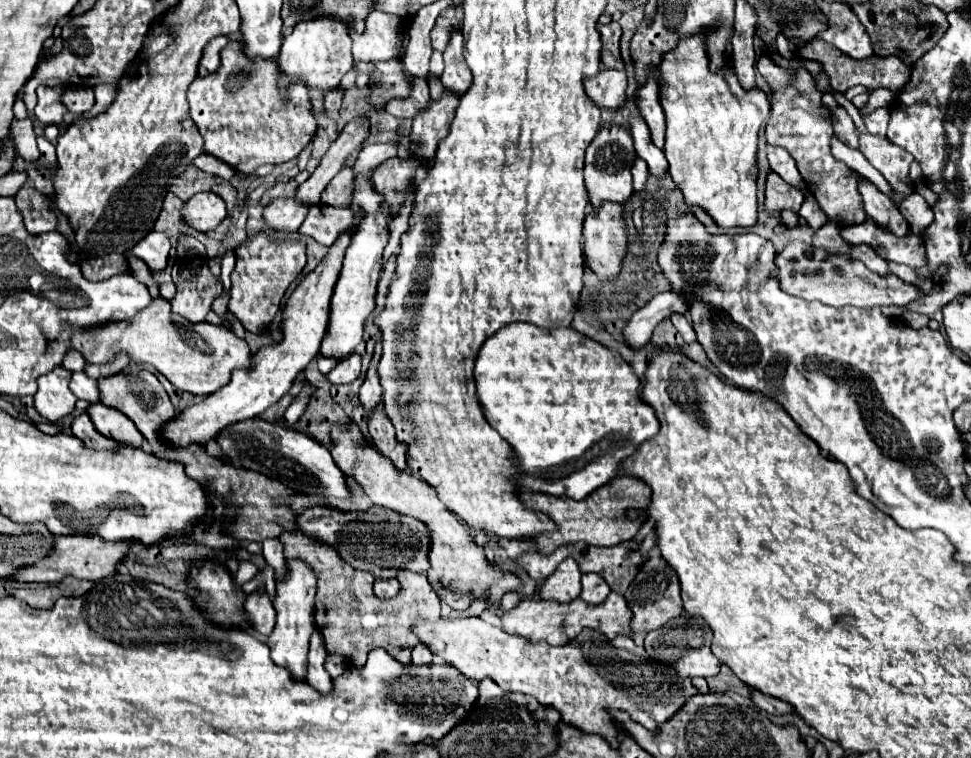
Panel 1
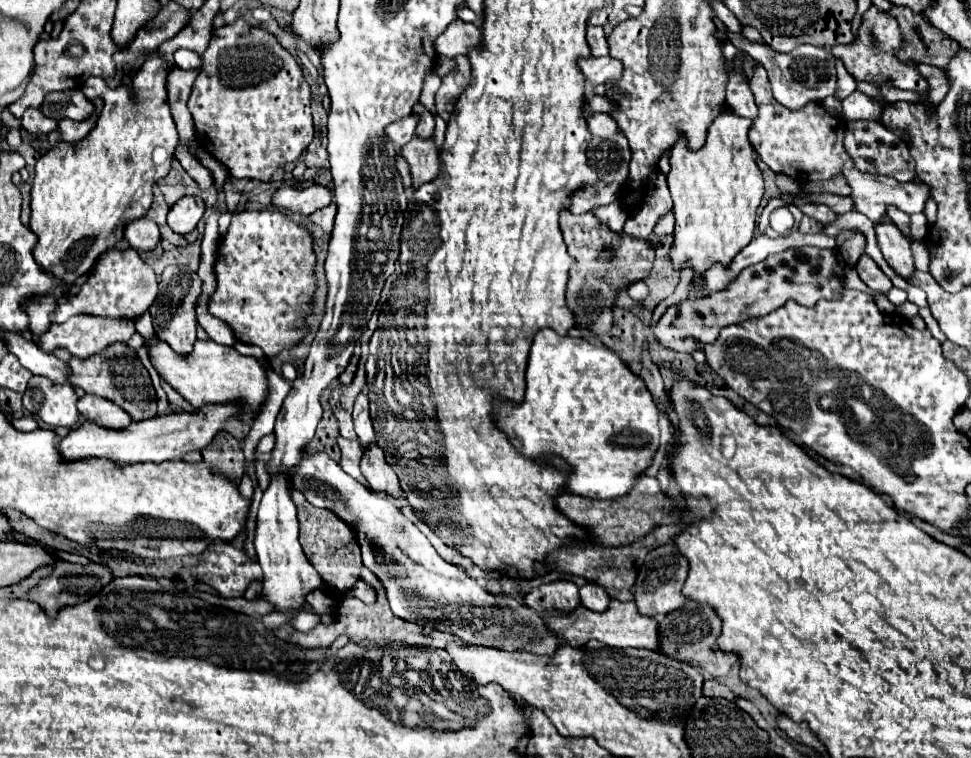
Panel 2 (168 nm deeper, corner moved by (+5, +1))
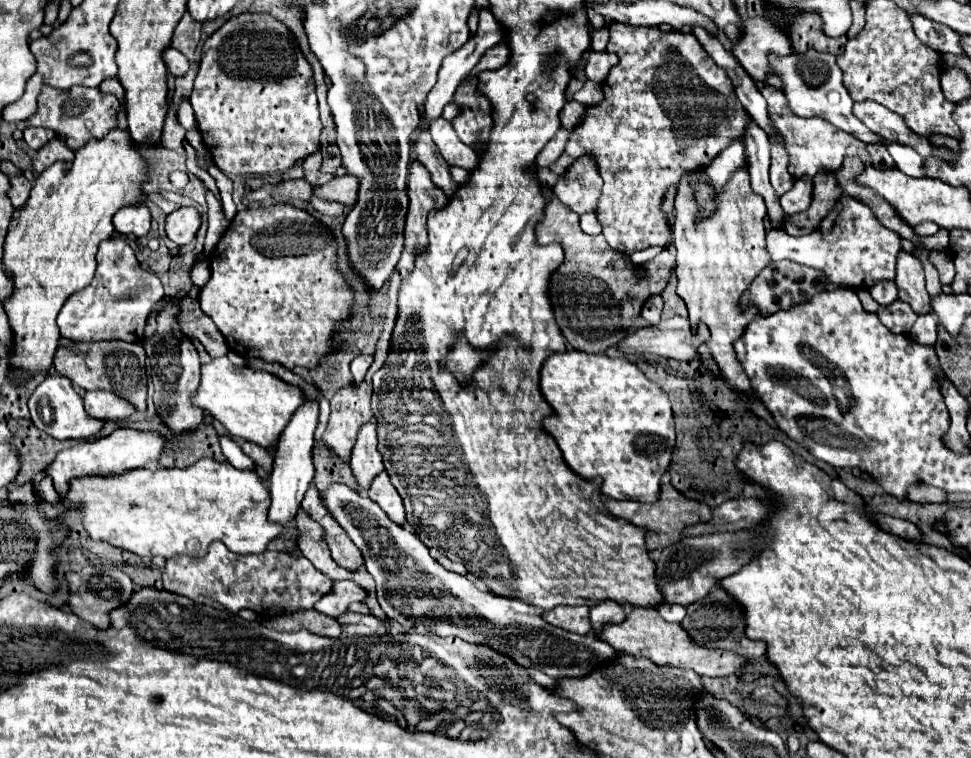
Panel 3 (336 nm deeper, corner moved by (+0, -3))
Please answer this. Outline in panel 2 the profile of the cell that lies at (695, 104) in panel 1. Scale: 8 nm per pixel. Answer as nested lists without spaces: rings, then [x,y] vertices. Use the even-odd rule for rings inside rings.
[[[722,108],[722,112],[714,118],[714,122],[708,128],[706,144],[700,150],[690,150],[686,136],[680,136],[670,152],[670,172],[668,172],[668,188],[674,200],[674,216],[676,216],[676,228],[674,228],[674,248],[670,252],[670,258],[674,260],[674,266],[680,268],[682,260],[690,258],[692,266],[696,270],[694,280],[698,282],[704,272],[714,262],[728,264],[736,252],[740,252],[746,244],[750,244],[756,228],[756,210],[760,206],[762,194],[764,194],[764,178],[762,170],[756,164],[756,152],[752,148],[752,142],[748,140],[748,128],[752,126],[752,120],[738,116],[732,108]]]

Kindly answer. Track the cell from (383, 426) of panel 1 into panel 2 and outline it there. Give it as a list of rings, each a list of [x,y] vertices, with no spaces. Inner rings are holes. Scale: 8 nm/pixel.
[[[370,444],[364,448],[364,456],[362,456],[362,474],[368,480],[368,486],[374,492],[386,492],[394,498],[404,496],[398,476],[392,470],[392,466],[386,460],[384,450],[378,444]]]

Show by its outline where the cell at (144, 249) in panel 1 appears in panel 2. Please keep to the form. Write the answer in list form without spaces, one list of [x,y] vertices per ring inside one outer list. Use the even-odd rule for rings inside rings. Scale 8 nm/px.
[[[148,218],[132,220],[128,224],[128,230],[124,232],[124,240],[134,250],[152,252],[160,244],[160,230],[158,230],[156,222],[148,220]]]

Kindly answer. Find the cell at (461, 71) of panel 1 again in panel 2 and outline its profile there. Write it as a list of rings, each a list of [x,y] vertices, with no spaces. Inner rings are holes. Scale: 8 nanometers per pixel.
[[[456,56],[454,62],[456,62],[456,68],[450,70],[442,78],[442,86],[436,94],[436,110],[446,122],[450,118],[452,110],[454,110],[454,104],[456,104],[460,92],[468,86],[468,80],[470,80],[470,76],[468,76],[468,68],[470,68],[468,58],[466,56]]]

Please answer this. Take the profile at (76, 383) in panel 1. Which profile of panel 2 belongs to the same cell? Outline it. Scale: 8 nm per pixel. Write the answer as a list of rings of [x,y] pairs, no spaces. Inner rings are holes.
[[[8,336],[8,340],[4,340],[8,350],[20,360],[20,364],[24,368],[28,368],[32,374],[40,374],[50,378],[52,382],[60,382],[60,384],[68,384],[68,378],[72,376],[72,370],[68,368],[68,364],[64,364],[62,360],[58,360],[52,354],[42,352],[36,344],[32,344],[32,340],[24,338],[24,336]]]

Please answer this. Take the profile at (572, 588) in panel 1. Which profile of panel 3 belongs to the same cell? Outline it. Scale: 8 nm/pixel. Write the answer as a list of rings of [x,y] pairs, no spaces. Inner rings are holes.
[[[557,606],[549,612],[543,612],[543,618],[567,632],[575,634],[589,634],[591,632],[591,620],[589,620],[589,608],[587,606]]]

